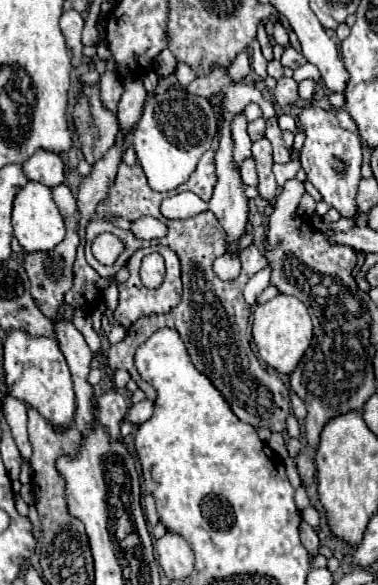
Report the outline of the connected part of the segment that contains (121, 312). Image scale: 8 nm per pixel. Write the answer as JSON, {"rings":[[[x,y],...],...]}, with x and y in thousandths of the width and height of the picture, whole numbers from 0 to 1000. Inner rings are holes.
{"rings":[[[413,417],[413,421],[392,421],[392,424],[370,424],[339,448],[339,462],[344,462],[344,475],[339,482],[328,485],[312,485],[312,499],[317,499],[317,509],[312,509],[312,526],[302,530],[302,547],[328,557],[328,561],[344,561],[365,544],[381,544],[381,540],[418,540],[418,537],[439,537],[439,530],[455,530],[460,523],[471,523],[476,516],[476,506],[481,506],[481,479],[476,479],[476,441],[471,434],[460,434],[460,427],[450,427],[450,421],[429,421],[429,417]],[[397,431],[423,431],[439,444],[439,472],[434,472],[434,482],[418,489],[418,492],[386,492],[376,482],[370,482],[370,448],[386,434]]]}

